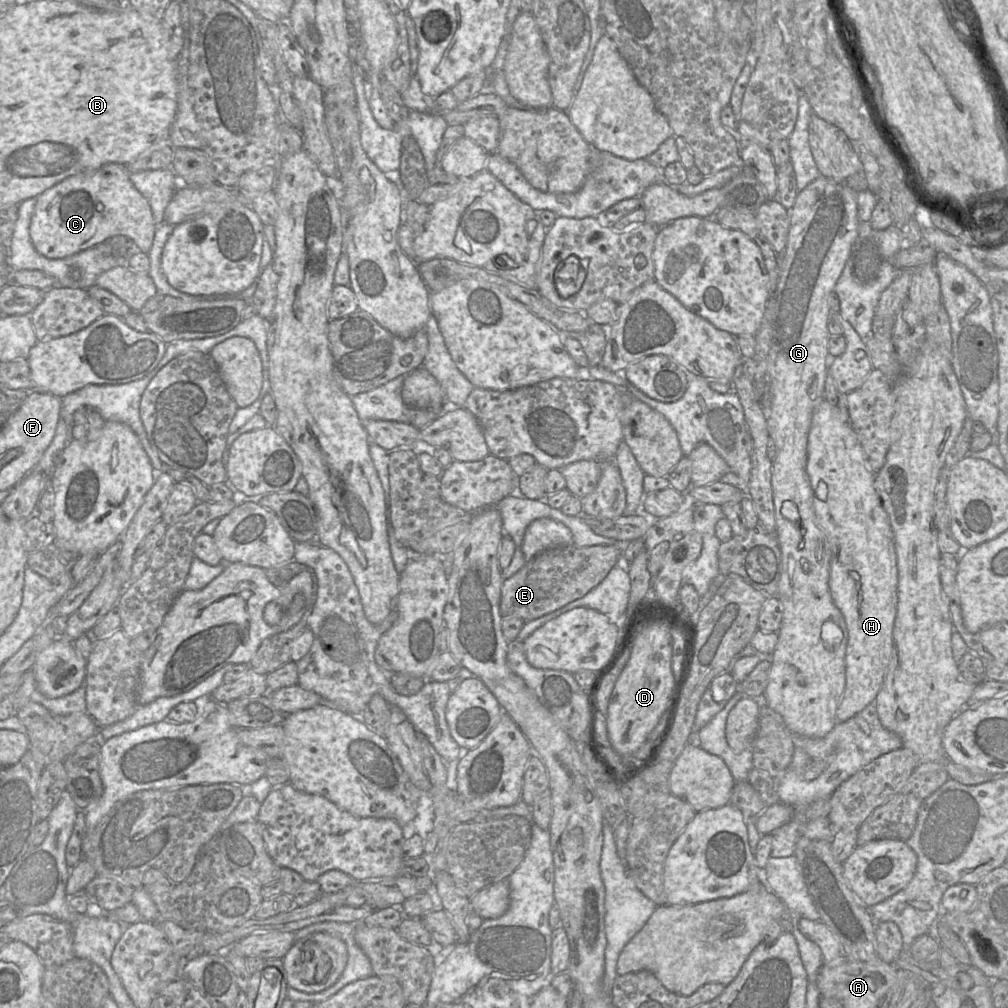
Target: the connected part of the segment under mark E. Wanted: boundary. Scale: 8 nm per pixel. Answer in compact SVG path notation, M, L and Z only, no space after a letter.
M626 543L586 547L570 545L540 553L514 575L503 580L500 598L502 618L518 617L529 622L582 598L620 563Z

